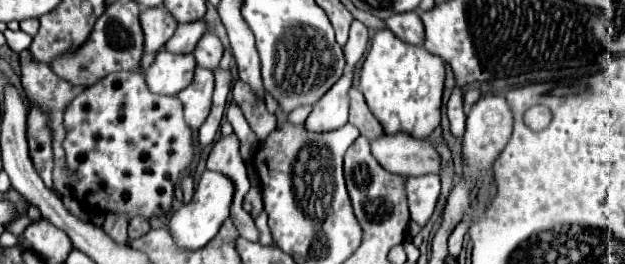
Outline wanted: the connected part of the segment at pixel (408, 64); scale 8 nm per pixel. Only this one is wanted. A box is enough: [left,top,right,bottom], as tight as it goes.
[359,29,445,139]

